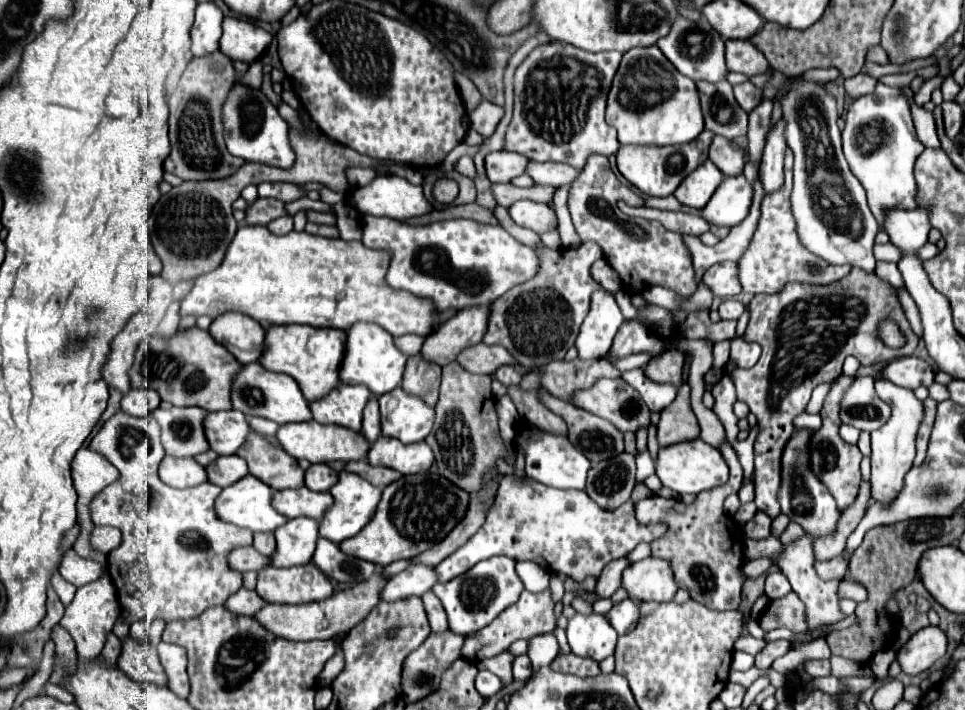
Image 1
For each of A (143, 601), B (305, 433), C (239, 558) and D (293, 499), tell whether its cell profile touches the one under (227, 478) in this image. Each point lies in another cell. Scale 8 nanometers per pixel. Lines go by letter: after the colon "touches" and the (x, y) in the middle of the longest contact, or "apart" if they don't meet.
A: touches (214, 484)
B: apart
C: apart
D: apart

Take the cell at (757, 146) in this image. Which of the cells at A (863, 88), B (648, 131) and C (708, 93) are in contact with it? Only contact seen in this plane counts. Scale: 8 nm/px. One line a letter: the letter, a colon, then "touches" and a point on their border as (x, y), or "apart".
A: apart
B: apart
C: touches (748, 124)

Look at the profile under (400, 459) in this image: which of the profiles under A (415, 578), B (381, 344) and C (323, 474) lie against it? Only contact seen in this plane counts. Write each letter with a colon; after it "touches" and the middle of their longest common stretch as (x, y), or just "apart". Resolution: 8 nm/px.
A: apart
B: apart
C: apart

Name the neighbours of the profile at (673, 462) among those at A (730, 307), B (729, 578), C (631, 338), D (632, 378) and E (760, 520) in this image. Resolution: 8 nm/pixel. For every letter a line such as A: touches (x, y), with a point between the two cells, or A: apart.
A: apart
B: touches (728, 473)
C: apart
D: apart
E: apart

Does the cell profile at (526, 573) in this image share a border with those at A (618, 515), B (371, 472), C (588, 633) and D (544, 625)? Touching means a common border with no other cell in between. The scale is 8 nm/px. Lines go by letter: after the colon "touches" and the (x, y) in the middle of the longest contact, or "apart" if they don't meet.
A: touches (535, 563)
B: apart
C: apart
D: touches (535, 592)

